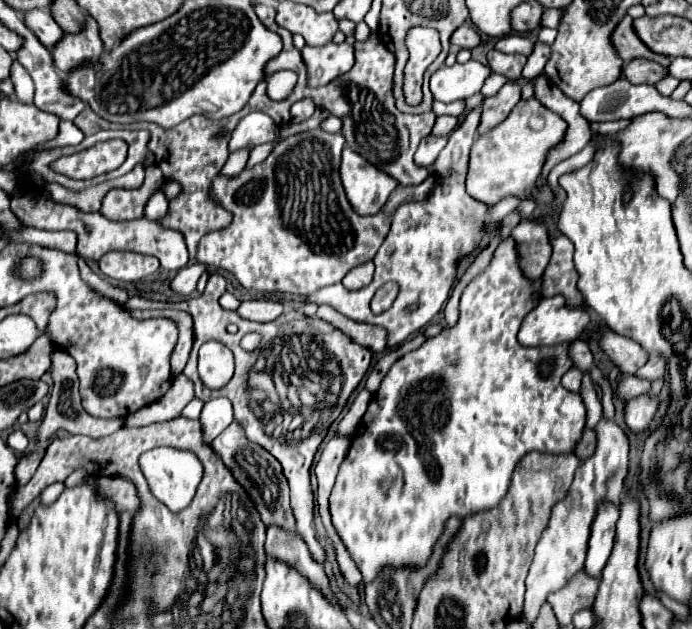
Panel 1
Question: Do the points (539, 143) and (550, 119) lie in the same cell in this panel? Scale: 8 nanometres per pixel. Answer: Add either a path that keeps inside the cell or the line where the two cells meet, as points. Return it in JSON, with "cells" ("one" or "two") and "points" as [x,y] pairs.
{"cells":"one","points":[[544,133]]}

